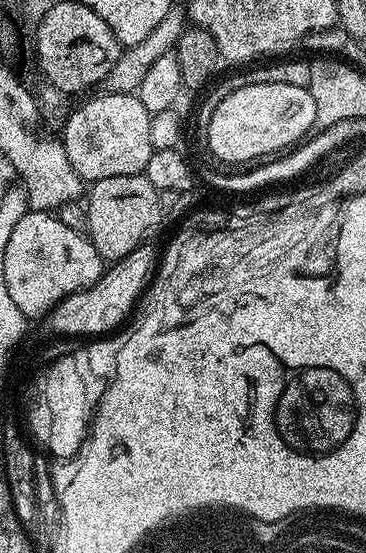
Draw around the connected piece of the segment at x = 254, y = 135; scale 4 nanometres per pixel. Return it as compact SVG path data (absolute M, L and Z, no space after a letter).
M289 83L246 85L225 95L213 111L207 129L208 147L216 162L231 166L269 151L287 151L315 129L316 115L317 107L313 107L313 95L307 87L289 87Z

